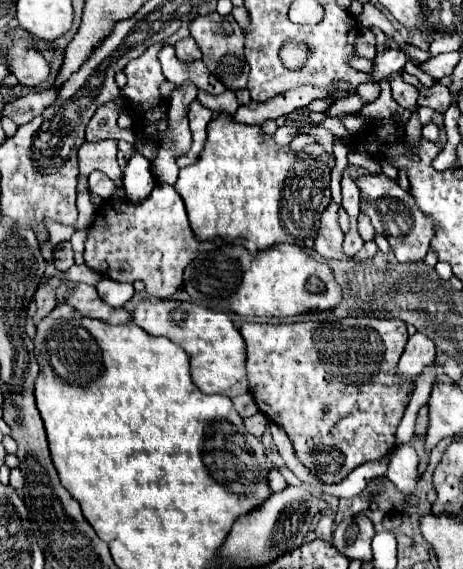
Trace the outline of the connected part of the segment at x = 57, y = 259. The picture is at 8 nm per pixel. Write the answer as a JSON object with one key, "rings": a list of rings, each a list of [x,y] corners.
{"rings":[[[67,242],[57,246],[53,264],[58,271],[65,272],[75,264],[74,253],[70,247],[71,245],[67,245]]]}

